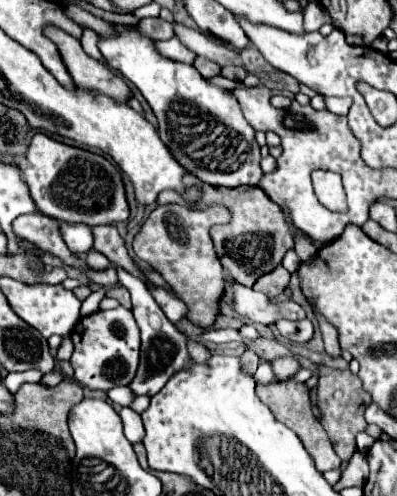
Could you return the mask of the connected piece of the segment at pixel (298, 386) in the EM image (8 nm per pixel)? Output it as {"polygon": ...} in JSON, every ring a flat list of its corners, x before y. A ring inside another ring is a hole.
{"polygon":[[283,381,283,383,271,383,271,385,257,385,257,395,259,399,273,411,273,415,277,417,277,421,285,423,289,429,293,429,303,447,307,449,307,453,313,457,315,467,323,473,329,469,337,469,341,467,341,459,337,457,337,453,333,451,333,447,329,445,329,437,323,429,323,425,313,417,311,413,311,405,309,405,309,389,303,387,303,383,297,381]]}

